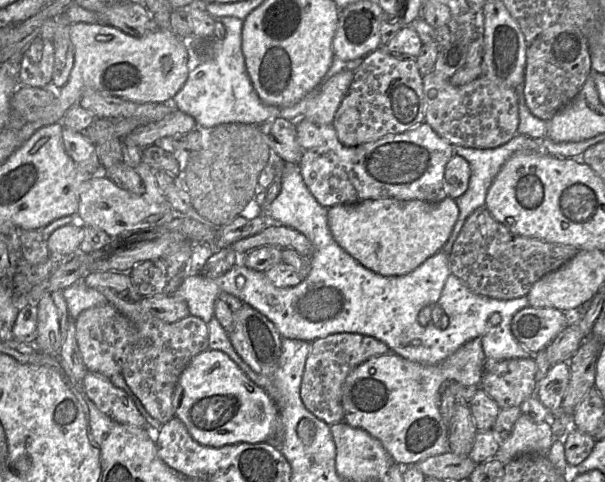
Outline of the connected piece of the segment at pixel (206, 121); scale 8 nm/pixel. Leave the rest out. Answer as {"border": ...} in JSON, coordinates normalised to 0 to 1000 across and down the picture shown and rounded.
{"border":[[[372,33],[362,41],[374,58],[374,73],[365,83],[365,102],[352,122],[340,127],[319,124],[309,168],[284,205],[289,226],[317,241],[327,266],[344,270],[374,255],[431,259],[458,245],[491,251],[502,243],[511,199],[476,224],[448,220],[433,212],[407,143],[400,104],[403,44],[383,33]]]}

